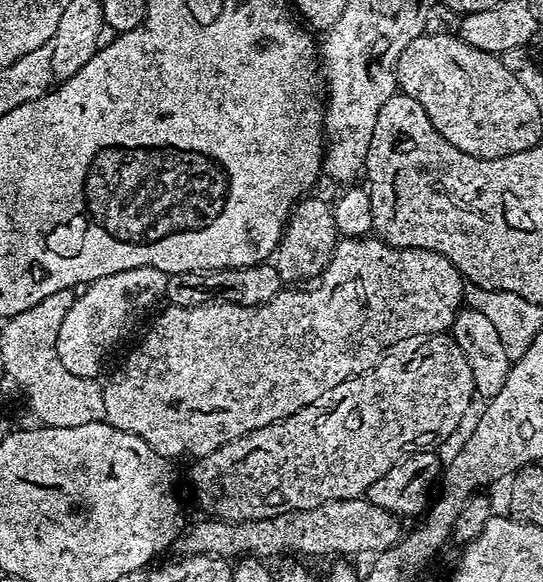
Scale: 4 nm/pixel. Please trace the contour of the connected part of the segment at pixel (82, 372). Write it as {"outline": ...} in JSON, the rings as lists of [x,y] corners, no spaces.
{"outline":[[[135,268],[98,278],[77,295],[74,306],[70,306],[62,327],[58,330],[58,358],[70,374],[89,378],[99,377],[100,367],[108,351],[135,326],[140,315],[157,299],[163,297],[168,276],[162,270]]]}

